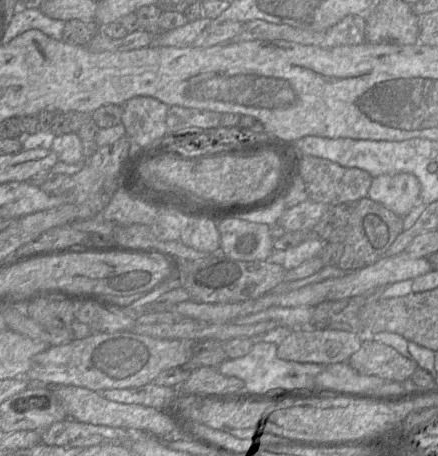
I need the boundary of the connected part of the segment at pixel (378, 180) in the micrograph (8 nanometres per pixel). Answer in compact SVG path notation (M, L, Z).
M409 173L374 177L367 195L368 198L402 217L421 203L419 196L420 182L416 176Z

